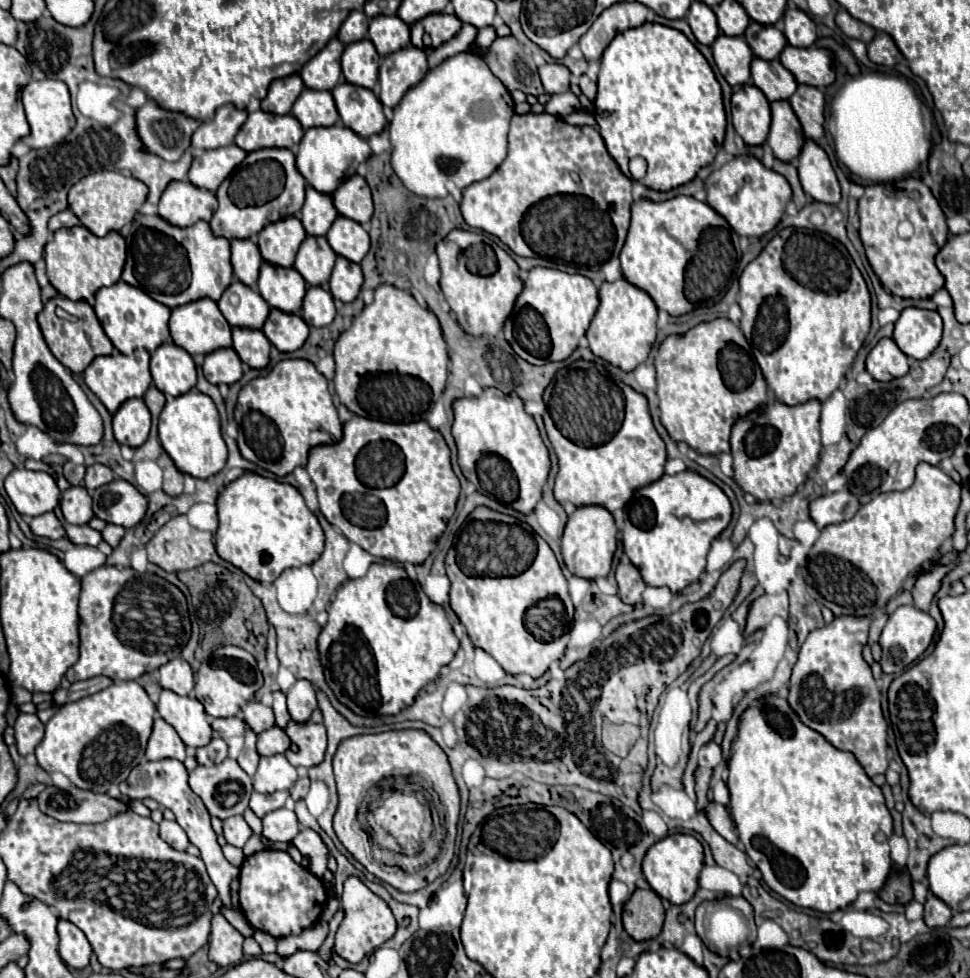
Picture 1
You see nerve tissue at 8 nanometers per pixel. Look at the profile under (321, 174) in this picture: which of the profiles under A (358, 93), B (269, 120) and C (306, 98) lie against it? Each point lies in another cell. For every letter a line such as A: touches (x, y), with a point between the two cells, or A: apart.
A: touches (352, 130)
B: touches (300, 140)
C: touches (322, 126)

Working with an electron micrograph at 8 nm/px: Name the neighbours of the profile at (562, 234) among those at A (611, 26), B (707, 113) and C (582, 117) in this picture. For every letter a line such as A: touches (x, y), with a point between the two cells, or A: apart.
A: apart
B: touches (611, 155)
C: touches (578, 125)

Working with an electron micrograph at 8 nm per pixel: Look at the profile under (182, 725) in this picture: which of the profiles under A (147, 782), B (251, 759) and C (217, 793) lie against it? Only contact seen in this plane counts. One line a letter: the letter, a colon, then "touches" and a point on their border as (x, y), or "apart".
A: apart
B: apart
C: apart

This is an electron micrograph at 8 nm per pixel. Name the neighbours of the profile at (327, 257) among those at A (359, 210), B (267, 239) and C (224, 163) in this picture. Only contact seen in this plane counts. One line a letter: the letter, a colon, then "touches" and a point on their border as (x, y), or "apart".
A: apart
B: touches (297, 251)
C: apart

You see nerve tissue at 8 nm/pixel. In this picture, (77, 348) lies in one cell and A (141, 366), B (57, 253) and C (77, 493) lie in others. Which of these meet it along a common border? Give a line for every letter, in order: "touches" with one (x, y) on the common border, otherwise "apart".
A: touches (95, 358)
B: touches (75, 300)
C: apart

